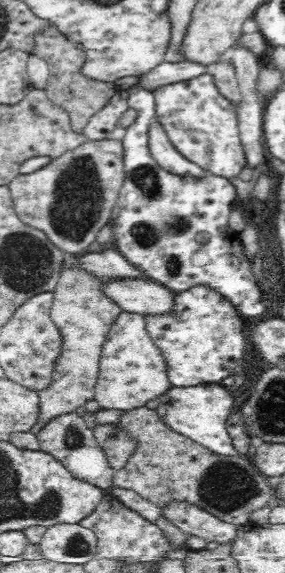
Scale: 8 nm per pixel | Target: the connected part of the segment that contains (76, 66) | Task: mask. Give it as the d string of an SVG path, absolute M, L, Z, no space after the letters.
M54 24L40 33L33 33L33 36L35 37L33 53L44 59L49 66L49 77L44 88L47 98L66 110L74 119L71 123L74 132L82 133L86 128L86 121L104 108L115 95L114 84L85 78L80 69L83 67L86 55L77 47L75 41L68 39Z

